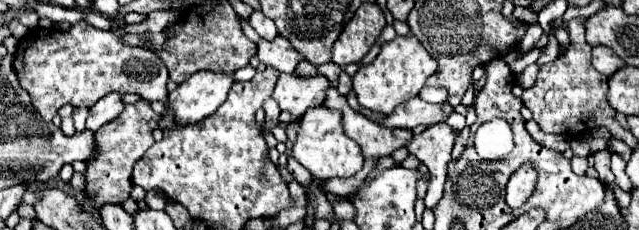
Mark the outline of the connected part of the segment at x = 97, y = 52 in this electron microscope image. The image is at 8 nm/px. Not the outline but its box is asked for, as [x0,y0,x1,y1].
[17,22,169,122]

